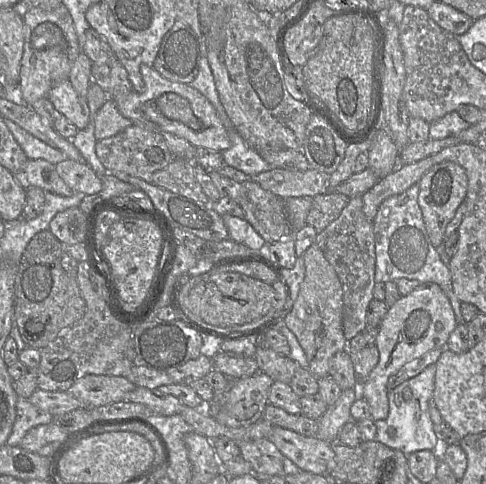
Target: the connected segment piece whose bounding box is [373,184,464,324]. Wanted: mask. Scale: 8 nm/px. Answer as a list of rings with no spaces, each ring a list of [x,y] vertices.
[[[415,184],[402,194],[387,198],[380,205],[373,219],[376,252],[375,281],[385,283],[407,278],[421,283],[435,283],[449,298],[457,322],[463,324],[461,302],[453,292],[449,267],[443,263],[429,239],[418,196],[419,184]]]

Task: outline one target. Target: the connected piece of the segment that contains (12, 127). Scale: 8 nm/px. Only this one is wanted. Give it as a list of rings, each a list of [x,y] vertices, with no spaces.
[[[5,118],[5,123],[28,159],[43,159],[54,165],[68,159],[64,153],[45,144],[11,120]]]

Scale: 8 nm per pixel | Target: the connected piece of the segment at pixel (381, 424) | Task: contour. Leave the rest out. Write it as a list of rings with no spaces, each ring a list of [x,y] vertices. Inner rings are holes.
[[[435,365],[428,366],[417,376],[403,382],[388,391],[389,413],[386,419],[374,421],[377,434],[375,440],[399,450],[406,456],[422,450],[432,450],[438,443],[430,416],[430,404],[433,400]]]

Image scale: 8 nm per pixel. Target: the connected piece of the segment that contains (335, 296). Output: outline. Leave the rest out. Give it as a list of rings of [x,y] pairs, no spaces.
[[[316,243],[303,254],[305,276],[298,295],[290,306],[284,324],[296,336],[308,361],[308,370],[316,378],[329,376],[332,357],[347,350],[348,341],[343,333],[343,290],[338,275],[326,260]]]

